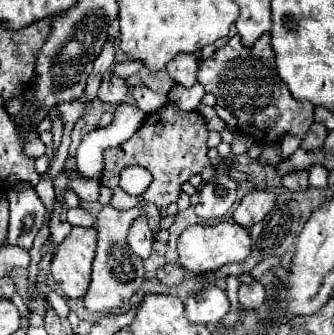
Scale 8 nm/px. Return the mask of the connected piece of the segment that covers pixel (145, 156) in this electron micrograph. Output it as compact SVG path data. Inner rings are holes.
M169 101L165 107L157 111L157 115L149 115L143 121L141 129L127 143L105 151L105 169L103 169L101 185L113 189L113 197L109 205L125 211L135 207L139 201L149 201L157 205L157 209L165 209L169 203L177 201L181 193L181 183L185 183L191 175L199 173L205 183L211 181L215 175L215 169L209 165L209 159L207 159L207 149L209 149L207 137L209 137L209 129L203 115L199 115L197 111L191 111L191 113L181 111L177 103ZM127 165L141 165L153 175L153 181L143 195L133 197L119 187L119 173Z

